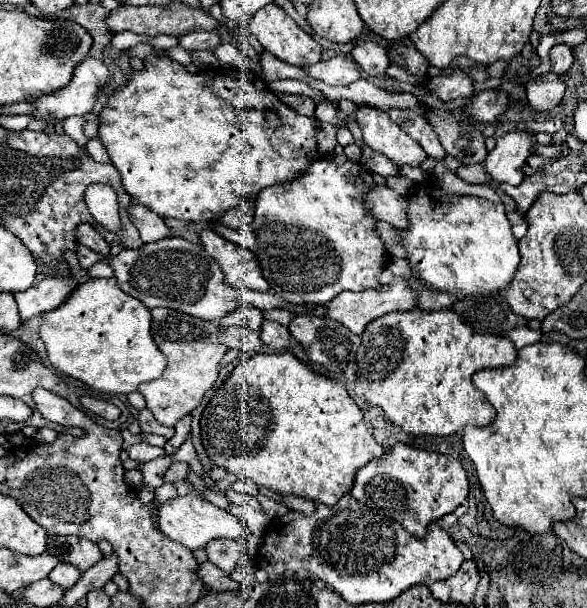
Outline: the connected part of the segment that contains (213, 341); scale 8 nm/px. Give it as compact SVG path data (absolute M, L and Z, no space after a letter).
M153 308L153 338L159 350L167 356L167 370L155 382L139 386L139 392L145 396L147 408L165 426L175 426L183 416L191 414L203 394L215 384L221 368L221 358L227 352L227 346L219 340L221 328L215 322L199 320L169 308Z

